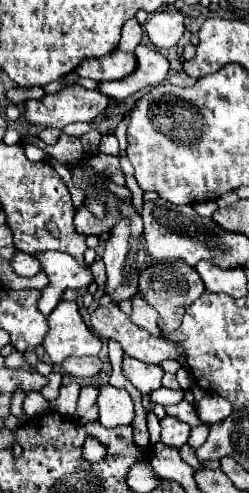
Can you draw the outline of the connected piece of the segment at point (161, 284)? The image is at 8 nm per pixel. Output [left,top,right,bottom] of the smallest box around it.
[139,261,205,333]

